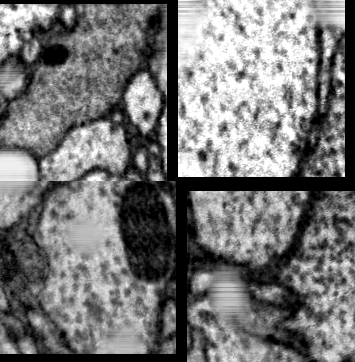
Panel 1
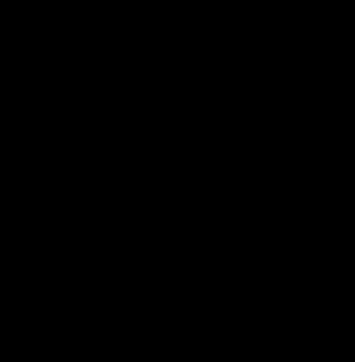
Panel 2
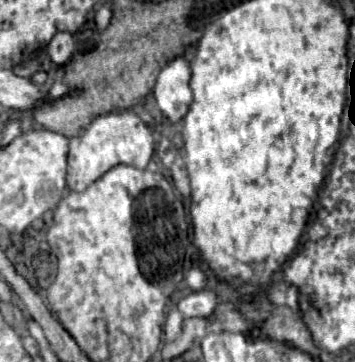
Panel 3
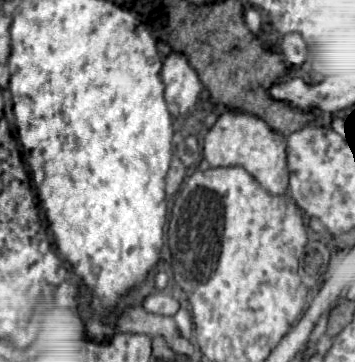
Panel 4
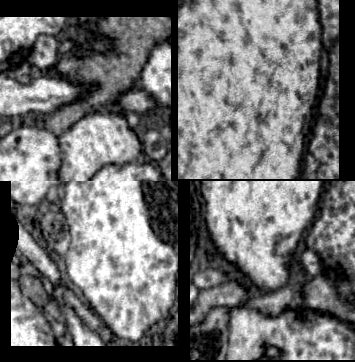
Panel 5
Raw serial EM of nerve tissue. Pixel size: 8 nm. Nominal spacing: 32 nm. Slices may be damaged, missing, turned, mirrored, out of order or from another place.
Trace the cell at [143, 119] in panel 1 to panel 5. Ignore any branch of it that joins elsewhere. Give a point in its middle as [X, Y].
[163, 67]

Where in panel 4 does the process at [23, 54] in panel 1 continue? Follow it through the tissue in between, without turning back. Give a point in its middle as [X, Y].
[295, 50]

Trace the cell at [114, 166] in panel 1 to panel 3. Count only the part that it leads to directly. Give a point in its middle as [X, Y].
[115, 139]

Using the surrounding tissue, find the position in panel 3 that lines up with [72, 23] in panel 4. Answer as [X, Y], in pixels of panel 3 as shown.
[282, 23]

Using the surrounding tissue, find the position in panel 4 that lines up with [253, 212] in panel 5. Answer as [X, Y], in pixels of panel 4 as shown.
[116, 241]

